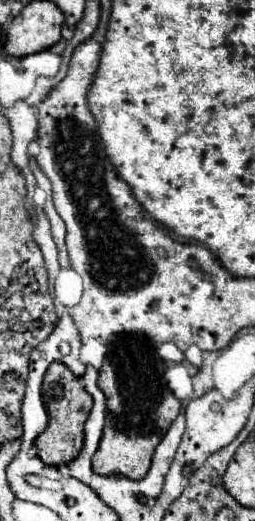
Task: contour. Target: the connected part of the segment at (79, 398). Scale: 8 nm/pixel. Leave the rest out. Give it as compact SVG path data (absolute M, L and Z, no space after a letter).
M51 363L43 381L43 399L49 411L49 427L37 437L35 447L39 459L47 465L69 465L83 447L83 425L93 407L93 397L85 391L85 387L77 381L77 377L63 363Z

